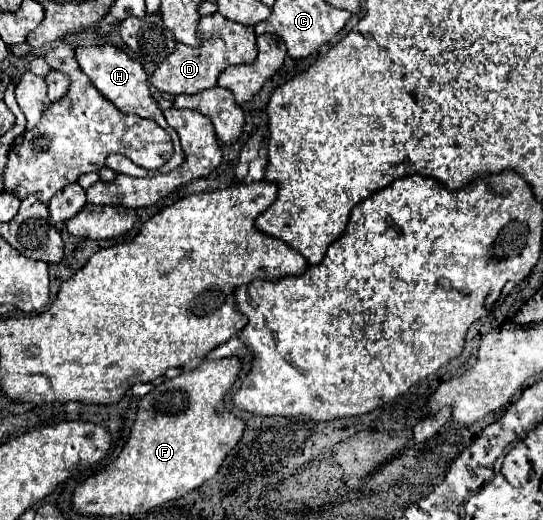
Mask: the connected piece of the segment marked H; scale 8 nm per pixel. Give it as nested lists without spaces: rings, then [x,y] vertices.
[[[99,44],[99,46],[79,46],[77,48],[77,62],[81,66],[81,70],[89,76],[91,84],[97,86],[97,90],[107,98],[111,100],[121,112],[125,114],[137,114],[137,116],[143,116],[143,118],[151,118],[151,120],[159,120],[159,126],[165,128],[171,138],[173,138],[173,156],[167,164],[163,164],[163,168],[159,168],[157,172],[165,174],[173,168],[177,168],[181,162],[183,162],[183,150],[181,150],[181,144],[179,144],[179,136],[173,128],[169,128],[169,124],[165,122],[163,118],[163,112],[157,104],[157,100],[151,96],[151,90],[149,90],[149,84],[147,84],[147,74],[143,70],[143,66],[133,60],[131,56],[127,56],[121,48],[113,46],[113,44]]]

